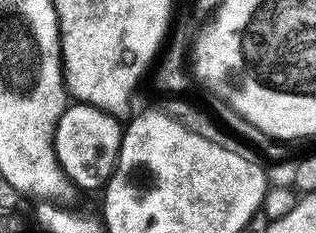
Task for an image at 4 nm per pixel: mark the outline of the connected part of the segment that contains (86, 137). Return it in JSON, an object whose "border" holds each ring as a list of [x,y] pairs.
{"border":[[[68,104],[67,110],[55,125],[55,158],[59,161],[68,182],[79,189],[102,190],[119,158],[124,126],[118,116],[101,111],[92,105]]]}

